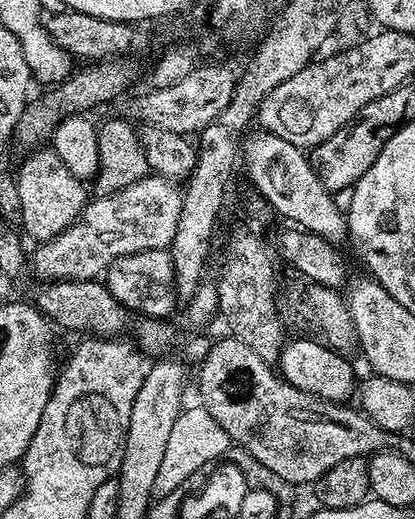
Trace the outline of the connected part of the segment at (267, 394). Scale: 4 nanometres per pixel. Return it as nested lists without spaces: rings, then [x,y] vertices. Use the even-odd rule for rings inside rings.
[[[231,335],[216,342],[208,351],[198,375],[201,404],[226,431],[233,444],[243,447],[266,469],[277,473],[287,483],[298,486],[317,482],[334,465],[344,460],[365,458],[389,448],[391,434],[381,429],[359,408],[326,402],[285,382],[283,378],[248,345]]]

